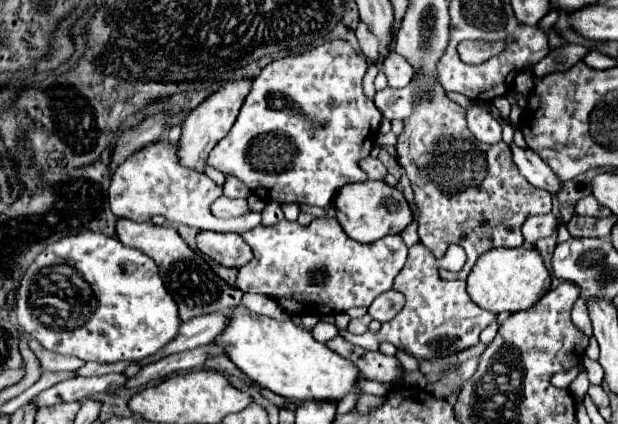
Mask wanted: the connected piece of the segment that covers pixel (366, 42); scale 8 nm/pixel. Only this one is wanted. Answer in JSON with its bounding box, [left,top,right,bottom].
[357,23,379,65]

